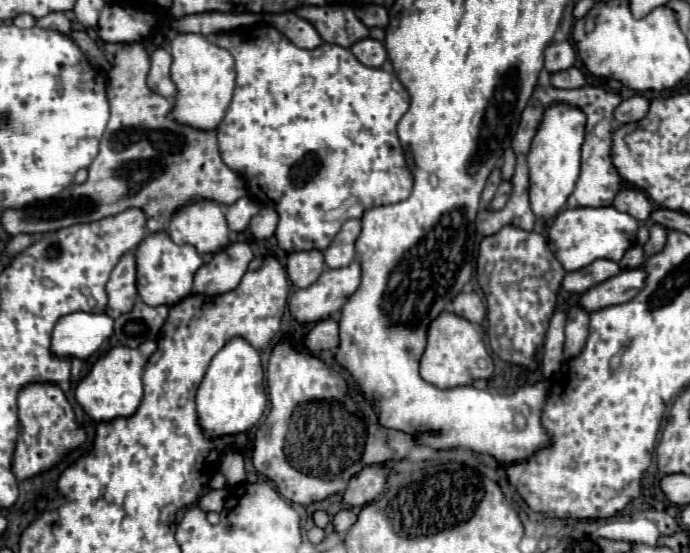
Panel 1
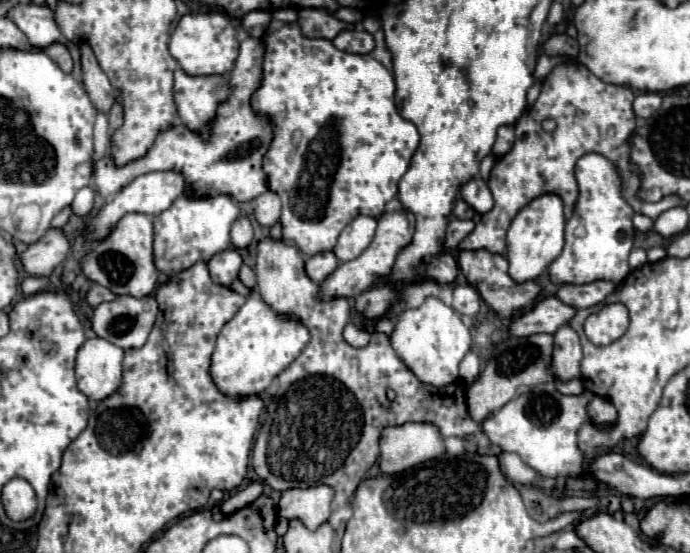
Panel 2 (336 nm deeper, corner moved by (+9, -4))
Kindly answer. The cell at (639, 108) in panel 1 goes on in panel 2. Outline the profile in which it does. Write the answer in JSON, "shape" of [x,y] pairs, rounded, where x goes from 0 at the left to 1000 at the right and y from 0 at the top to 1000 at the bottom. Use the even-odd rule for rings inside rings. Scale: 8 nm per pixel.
{"shape":[[[946,166],[926,170],[917,181],[917,203],[923,213],[941,213],[955,192],[958,192],[958,174],[946,170]]]}

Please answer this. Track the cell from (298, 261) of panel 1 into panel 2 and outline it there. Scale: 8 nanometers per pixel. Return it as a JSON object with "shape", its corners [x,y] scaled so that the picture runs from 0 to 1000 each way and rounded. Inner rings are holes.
{"shape":[[[465,456],[442,467],[442,492],[457,514],[462,514],[488,485],[488,477],[491,470],[483,456]]]}

